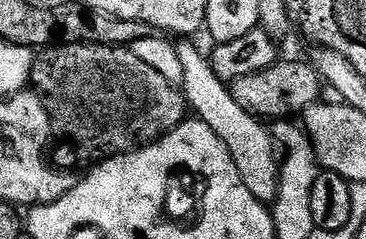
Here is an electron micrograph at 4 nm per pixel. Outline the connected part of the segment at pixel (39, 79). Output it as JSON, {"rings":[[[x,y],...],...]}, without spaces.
{"rings":[[[62,43],[42,50],[33,65],[31,87],[45,100],[54,128],[62,131],[77,146],[83,158],[92,161],[109,159],[112,155],[126,155],[146,143],[156,143],[187,118],[184,90],[137,57],[129,45]]]}

